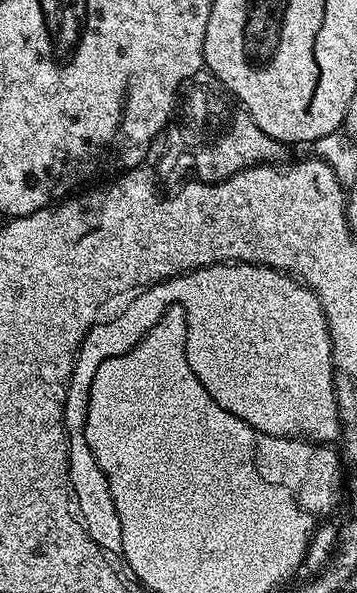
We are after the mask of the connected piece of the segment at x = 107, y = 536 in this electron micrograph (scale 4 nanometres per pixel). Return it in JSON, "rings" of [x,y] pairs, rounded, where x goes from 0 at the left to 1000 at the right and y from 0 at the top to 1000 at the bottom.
{"rings":[[[415,492],[392,494],[387,501],[367,504],[367,511],[356,511],[356,518],[331,535],[249,555],[249,563],[232,572],[216,594],[204,631],[193,641],[193,658],[182,668],[182,730],[193,735],[193,813],[204,823],[204,840],[244,902],[300,936],[339,933],[345,889],[333,889],[333,862],[322,862],[322,841],[311,841],[311,821],[300,821],[300,801],[289,801],[277,781],[266,781],[266,767],[244,747],[238,708],[246,669],[258,636],[286,617],[289,609],[367,592],[412,565],[423,546],[417,499]]]}

